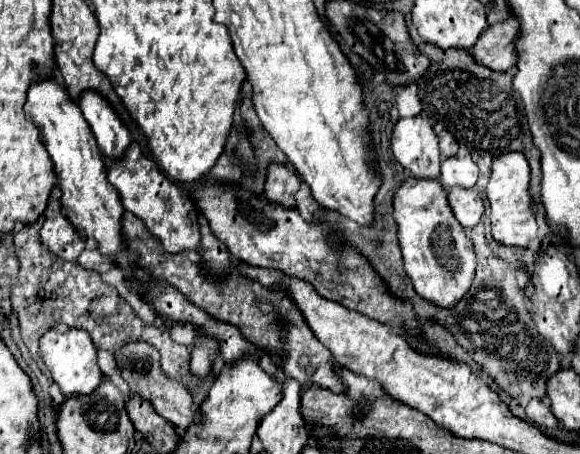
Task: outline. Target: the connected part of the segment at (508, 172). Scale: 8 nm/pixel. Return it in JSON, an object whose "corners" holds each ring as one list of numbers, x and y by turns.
{"corners":[[505,153,493,159,491,177,487,185,487,199,491,203,491,235,499,245,539,251,541,239,537,235,537,219,533,215,533,201,529,193,529,163,523,153]]}

